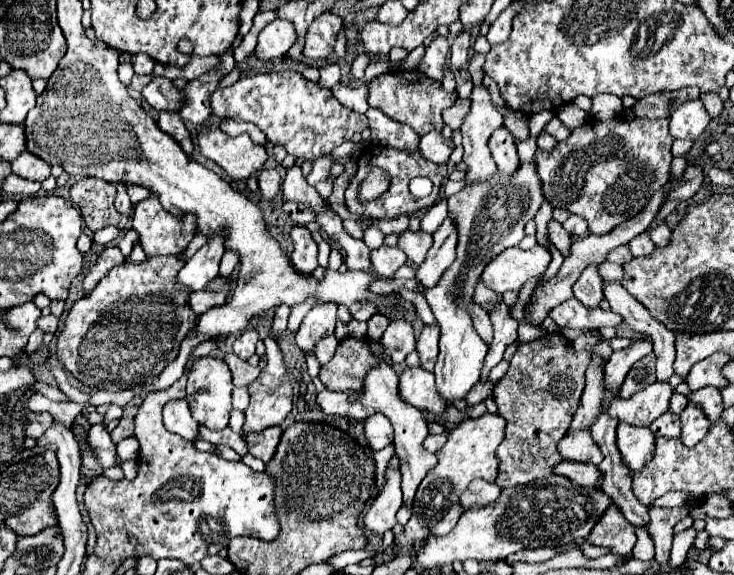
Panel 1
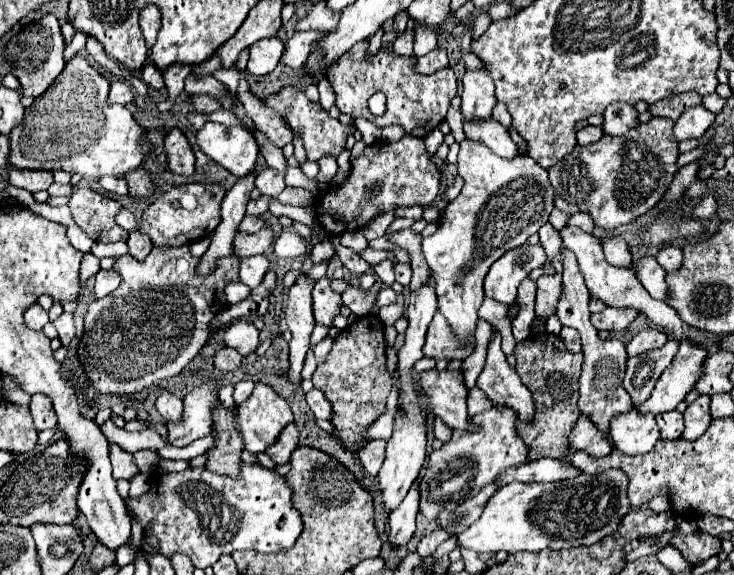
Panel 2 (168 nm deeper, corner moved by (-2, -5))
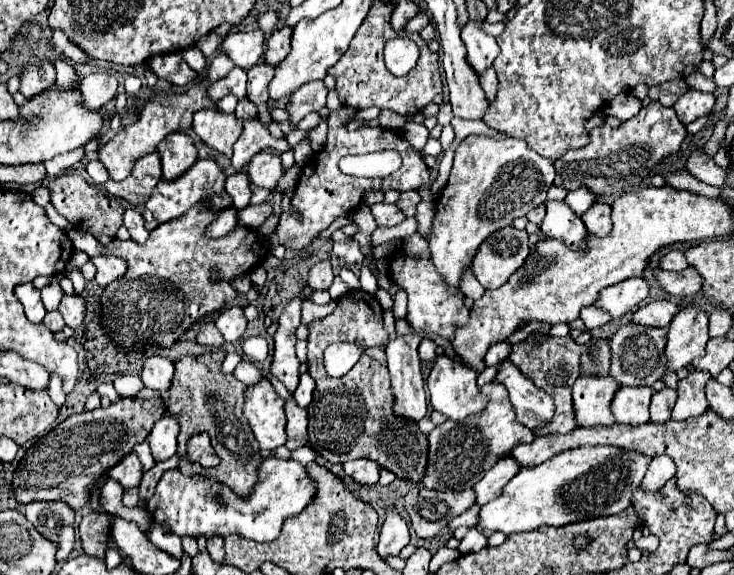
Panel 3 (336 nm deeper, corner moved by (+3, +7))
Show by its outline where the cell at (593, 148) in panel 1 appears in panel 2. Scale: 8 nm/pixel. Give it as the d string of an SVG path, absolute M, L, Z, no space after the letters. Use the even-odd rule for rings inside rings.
M651 118L627 136L605 134L595 144L577 146L549 170L549 180L557 192L555 208L567 214L587 212L603 230L629 224L651 210L663 198L679 170L679 142L673 136L673 126L673 120Z

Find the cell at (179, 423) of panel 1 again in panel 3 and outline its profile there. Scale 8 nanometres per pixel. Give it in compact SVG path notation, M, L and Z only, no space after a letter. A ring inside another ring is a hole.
M162 356L146 358L144 370L142 370L142 380L146 388L162 394L170 388L172 376L174 376L174 364L168 358L162 358Z

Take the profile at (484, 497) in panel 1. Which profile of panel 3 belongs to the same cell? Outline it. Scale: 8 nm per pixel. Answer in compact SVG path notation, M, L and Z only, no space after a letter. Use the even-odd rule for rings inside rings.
M412 488L406 498L404 506L410 514L410 524L420 538L432 538L454 516L460 516L468 508L476 504L476 492L472 488L460 492L434 492L426 488Z

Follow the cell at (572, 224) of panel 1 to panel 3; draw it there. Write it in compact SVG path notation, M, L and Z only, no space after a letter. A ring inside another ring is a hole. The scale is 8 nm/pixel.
M578 188L578 192L570 192L564 200L578 216L582 216L592 204L594 204L594 196L590 196L590 192L586 192L584 188Z

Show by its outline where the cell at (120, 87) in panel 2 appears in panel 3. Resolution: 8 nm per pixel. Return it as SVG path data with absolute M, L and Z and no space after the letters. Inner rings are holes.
M92 72L80 82L84 92L84 104L90 108L100 108L110 102L118 92L118 80L108 72Z

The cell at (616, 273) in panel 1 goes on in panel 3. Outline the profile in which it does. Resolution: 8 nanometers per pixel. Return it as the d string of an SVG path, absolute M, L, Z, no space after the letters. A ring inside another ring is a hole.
M546 202L546 216L540 228L546 236L562 240L572 250L588 250L588 230L564 202Z

